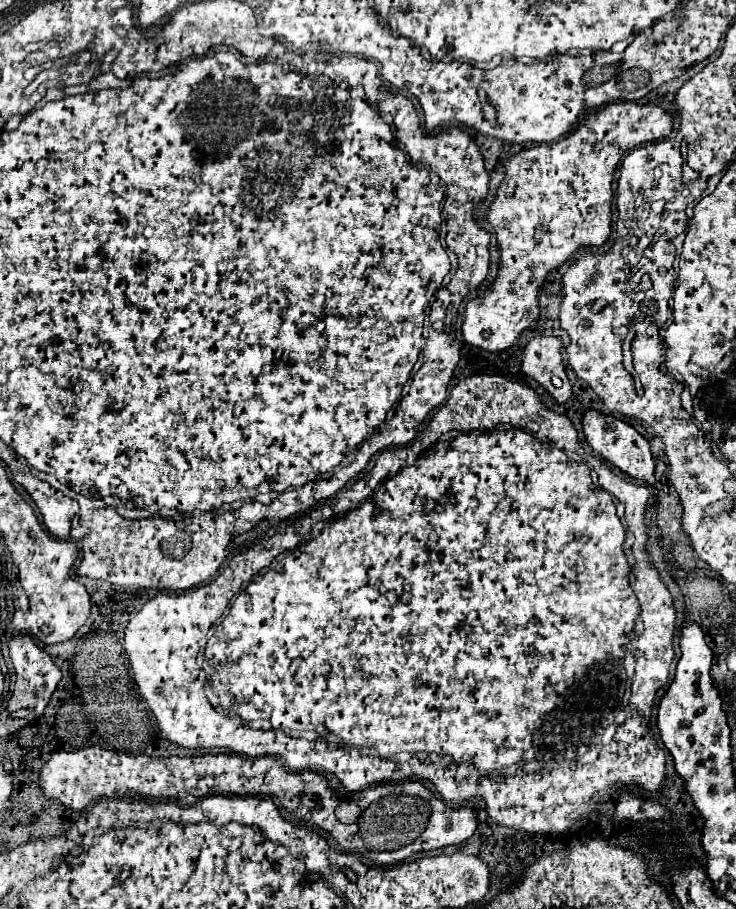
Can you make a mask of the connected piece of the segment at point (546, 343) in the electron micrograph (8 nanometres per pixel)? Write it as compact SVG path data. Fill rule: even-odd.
M535 336L523 350L523 372L545 386L557 402L565 402L571 396L571 384L561 360L561 346L563 342L557 336ZM551 376L561 376L563 386L555 388Z

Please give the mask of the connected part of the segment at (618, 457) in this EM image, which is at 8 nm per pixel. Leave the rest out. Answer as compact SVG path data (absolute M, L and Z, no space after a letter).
M587 410L583 414L583 434L585 434L587 444L597 454L601 454L607 462L611 462L613 466L621 468L623 472L627 472L633 478L645 480L647 484L655 482L655 478L653 478L655 464L653 464L653 458L651 458L649 442L633 426L629 426L627 422L617 420L615 416L605 416L605 414L597 412L597 410Z

